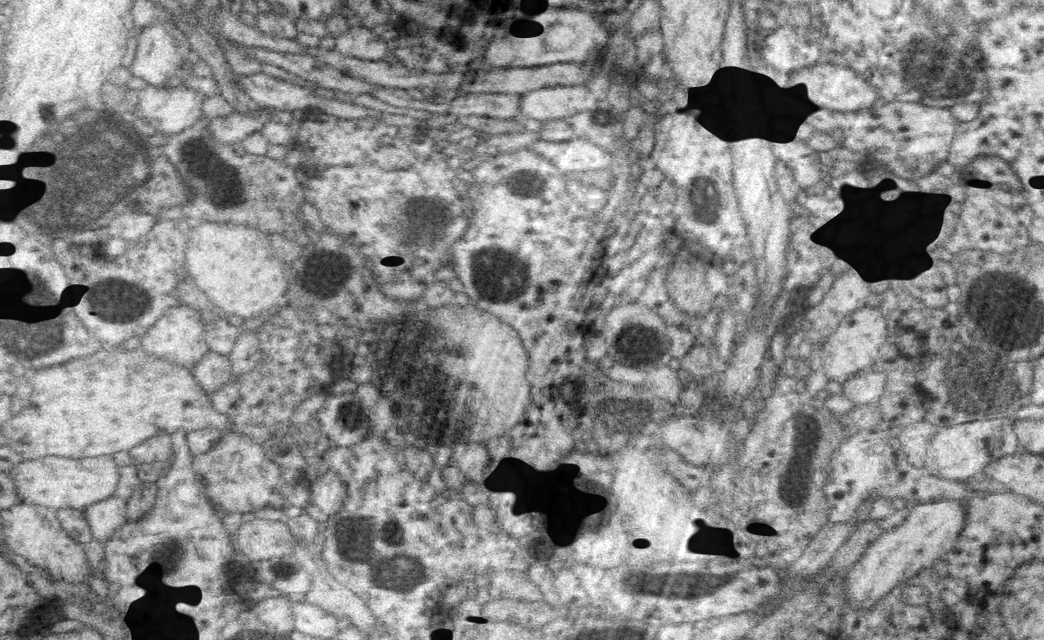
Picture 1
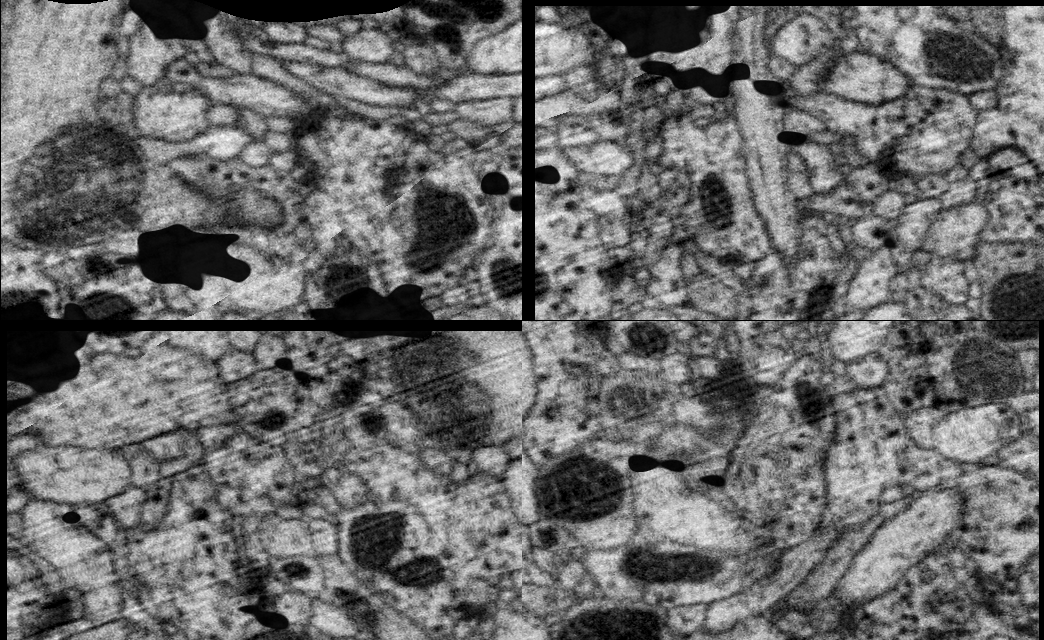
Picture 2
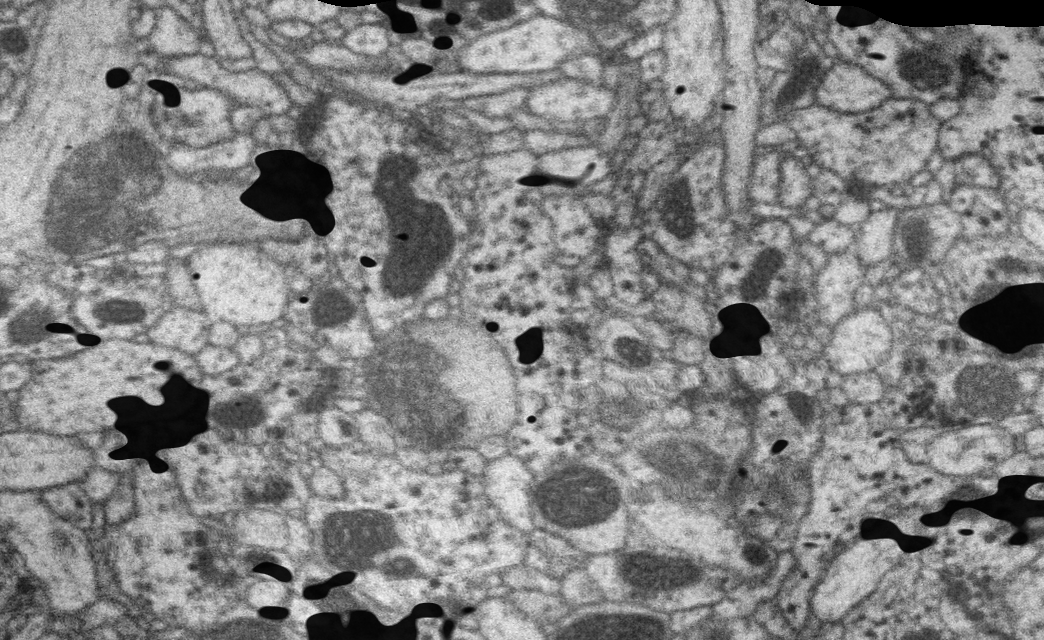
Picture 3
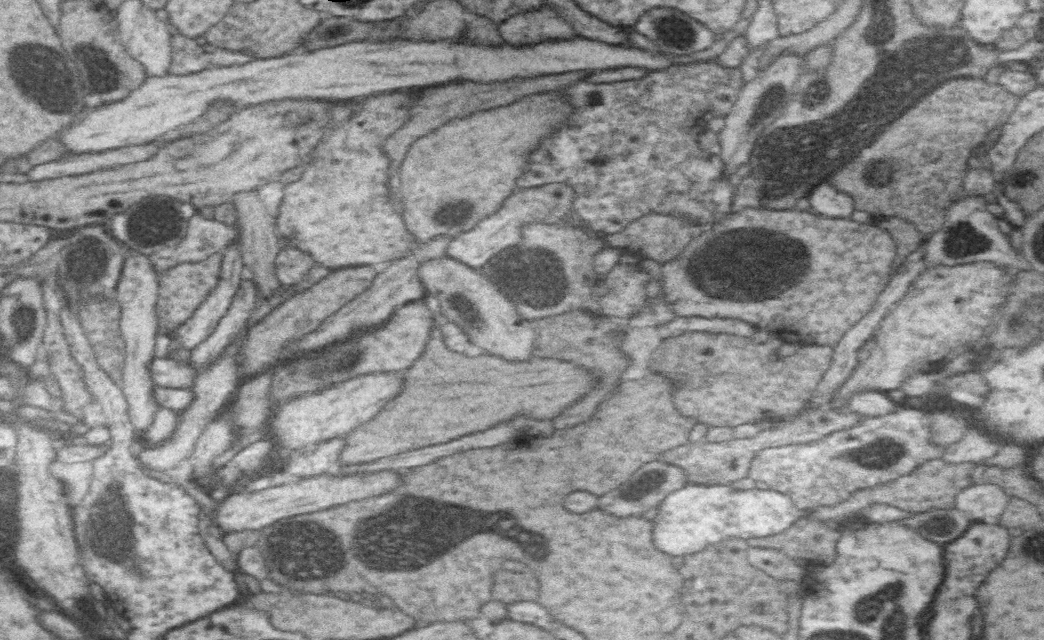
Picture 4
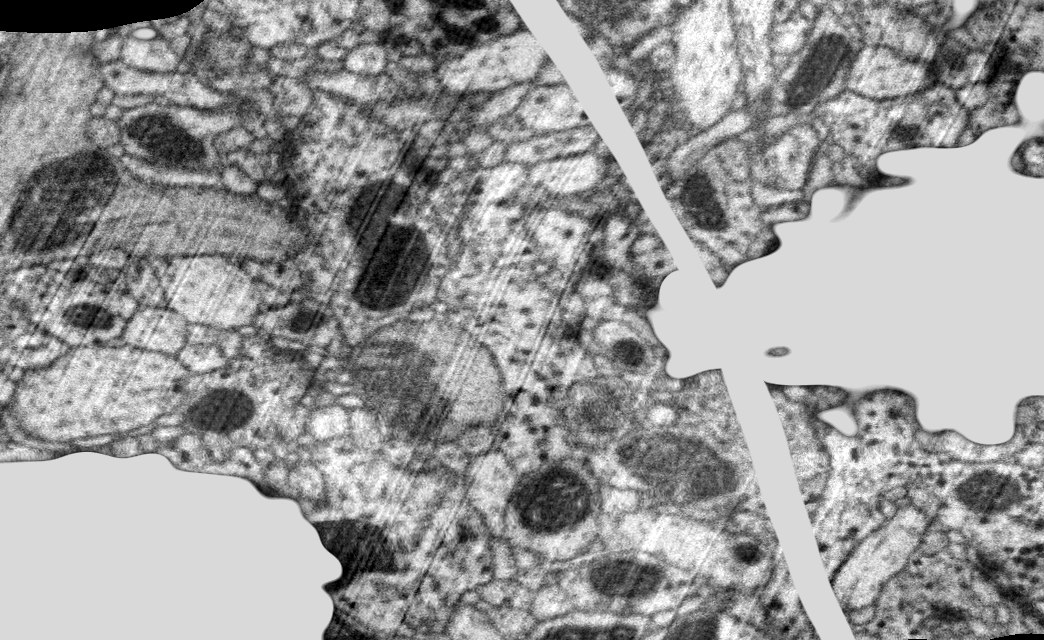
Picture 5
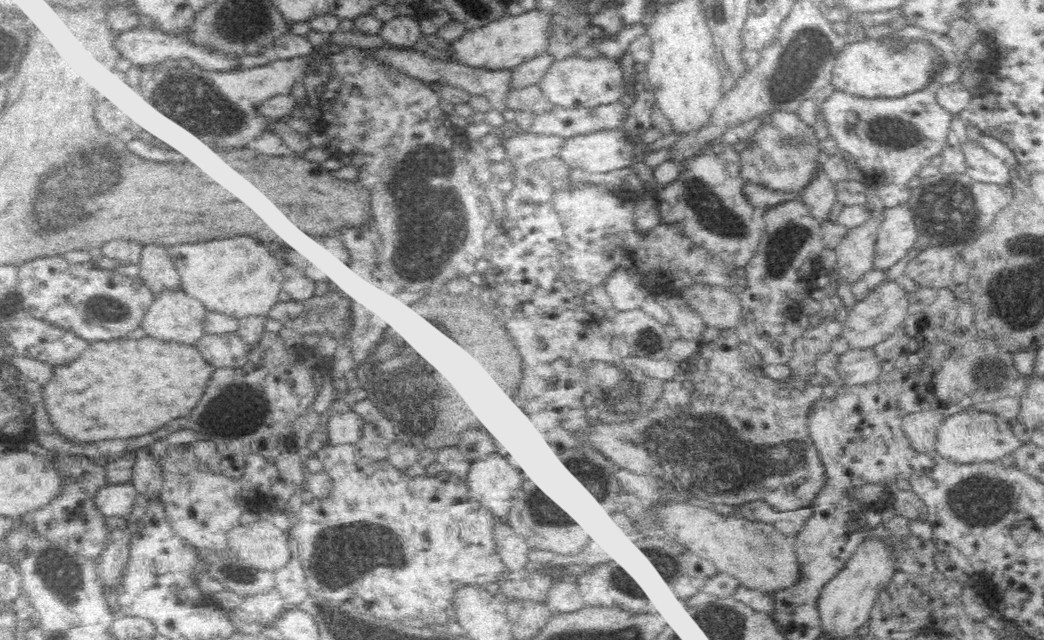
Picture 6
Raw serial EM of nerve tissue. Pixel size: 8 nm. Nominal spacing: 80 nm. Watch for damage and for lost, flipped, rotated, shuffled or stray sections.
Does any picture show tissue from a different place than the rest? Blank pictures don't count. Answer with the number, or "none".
4

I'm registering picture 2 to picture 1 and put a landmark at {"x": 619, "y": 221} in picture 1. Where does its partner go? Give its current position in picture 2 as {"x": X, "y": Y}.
{"x": 633, "y": 226}

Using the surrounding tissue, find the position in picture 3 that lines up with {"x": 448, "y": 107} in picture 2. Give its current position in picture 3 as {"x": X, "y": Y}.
{"x": 447, "y": 102}

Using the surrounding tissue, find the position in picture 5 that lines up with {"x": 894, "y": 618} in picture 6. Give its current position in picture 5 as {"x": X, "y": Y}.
{"x": 902, "y": 601}

